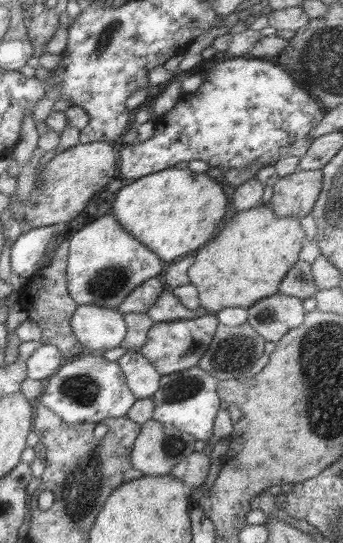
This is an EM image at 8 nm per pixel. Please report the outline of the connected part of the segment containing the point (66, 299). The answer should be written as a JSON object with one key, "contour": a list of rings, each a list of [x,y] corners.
{"contour":[[[58,240],[55,247],[55,256],[51,260],[51,264],[39,268],[30,278],[27,279],[25,284],[20,287],[18,292],[18,303],[28,318],[32,319],[34,323],[41,330],[38,343],[49,344],[55,346],[60,354],[66,359],[72,359],[74,356],[81,354],[83,346],[73,336],[70,327],[70,317],[75,311],[76,303],[69,297],[66,288],[66,263],[68,260],[68,247],[69,240]]]}

